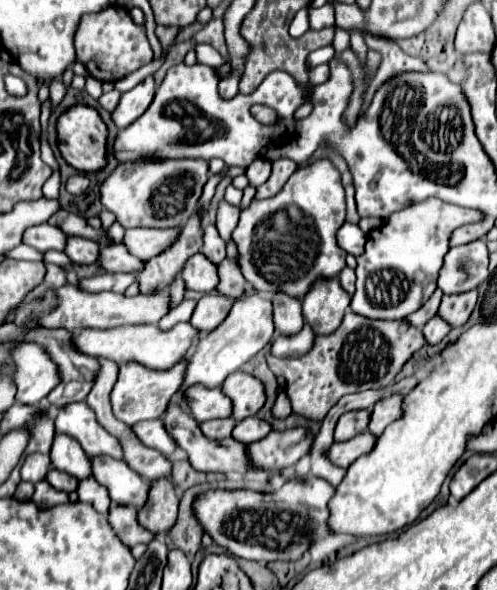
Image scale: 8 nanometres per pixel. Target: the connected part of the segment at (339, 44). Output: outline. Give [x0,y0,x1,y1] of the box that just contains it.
[332,26,350,56]

